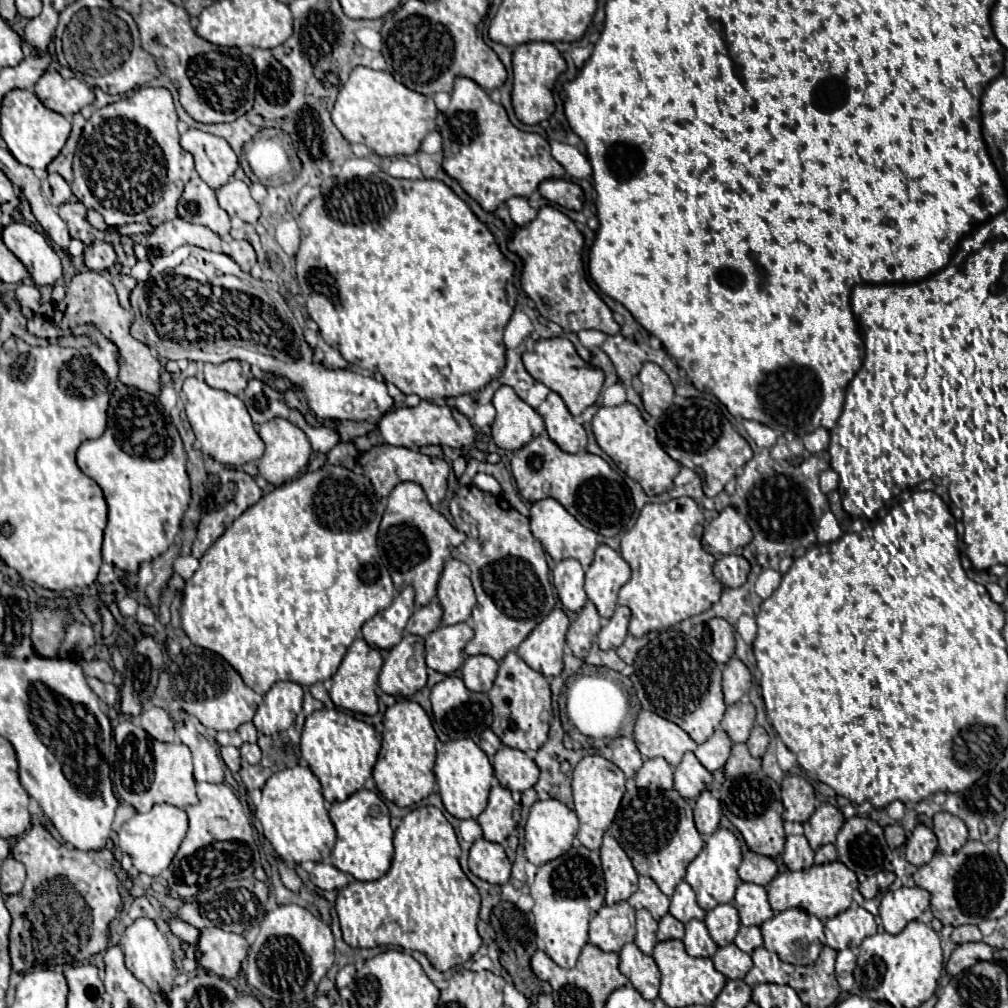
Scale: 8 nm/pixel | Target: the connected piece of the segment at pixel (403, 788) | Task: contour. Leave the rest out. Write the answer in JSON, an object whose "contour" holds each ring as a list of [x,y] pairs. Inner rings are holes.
{"contour":[[[402,700],[390,706],[384,714],[384,742],[374,766],[378,790],[396,806],[406,808],[424,800],[434,790],[434,760],[438,736],[424,708],[412,700]]]}

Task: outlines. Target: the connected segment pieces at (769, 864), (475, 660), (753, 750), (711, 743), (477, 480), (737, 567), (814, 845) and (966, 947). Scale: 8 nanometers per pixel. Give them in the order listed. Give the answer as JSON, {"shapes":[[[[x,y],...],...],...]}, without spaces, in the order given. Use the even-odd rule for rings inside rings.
{"shapes":[[[[744,852],[744,860],[738,868],[738,876],[744,882],[754,882],[754,884],[762,884],[766,886],[774,876],[778,874],[778,866],[772,858],[768,856],[760,856],[754,852]]],[[[470,656],[462,666],[462,680],[472,692],[488,692],[494,684],[498,662],[490,656]]],[[[754,726],[754,730],[752,730],[752,734],[750,734],[750,738],[748,738],[746,746],[748,746],[748,750],[750,750],[750,754],[752,754],[752,756],[760,758],[760,756],[766,752],[768,742],[770,742],[770,738],[768,738],[766,730],[764,730],[762,726]]],[[[716,728],[714,734],[704,744],[700,744],[694,754],[710,772],[714,772],[724,768],[730,750],[732,750],[732,740],[728,738],[728,734],[724,734],[722,728]]],[[[478,472],[478,474],[474,476],[474,484],[476,484],[480,490],[484,490],[484,492],[500,494],[500,484],[498,484],[498,482],[496,482],[496,478],[494,478],[494,476],[490,476],[490,474]]],[[[730,554],[730,556],[720,556],[714,564],[714,576],[724,584],[724,586],[730,586],[730,588],[738,588],[746,582],[746,576],[750,572],[750,564],[744,556],[736,556],[736,554]]],[[[822,804],[816,812],[804,822],[804,836],[810,842],[812,850],[818,850],[824,844],[834,844],[836,834],[844,824],[844,816],[840,808],[832,804]]],[[[984,942],[960,944],[952,952],[950,960],[946,962],[946,972],[948,972],[948,976],[956,976],[956,974],[960,974],[962,970],[974,966],[980,960],[992,960],[992,956],[994,956],[994,948],[984,944]]]]}

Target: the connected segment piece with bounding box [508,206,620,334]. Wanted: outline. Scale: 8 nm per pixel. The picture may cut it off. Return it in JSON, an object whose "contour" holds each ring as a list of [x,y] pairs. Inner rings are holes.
{"contour":[[[552,206],[540,208],[536,220],[514,232],[508,248],[524,260],[522,288],[534,300],[536,310],[544,318],[556,322],[564,332],[580,332],[590,328],[604,334],[620,332],[620,326],[612,318],[612,310],[586,280],[582,262],[584,236],[566,214]]]}

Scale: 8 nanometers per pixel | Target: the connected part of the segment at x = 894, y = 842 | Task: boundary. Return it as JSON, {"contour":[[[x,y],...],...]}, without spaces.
{"contour":[[[900,824],[886,826],[884,832],[886,832],[886,842],[888,842],[890,848],[898,848],[898,846],[902,846],[906,842],[906,836],[904,836],[904,830],[902,830]]]}

